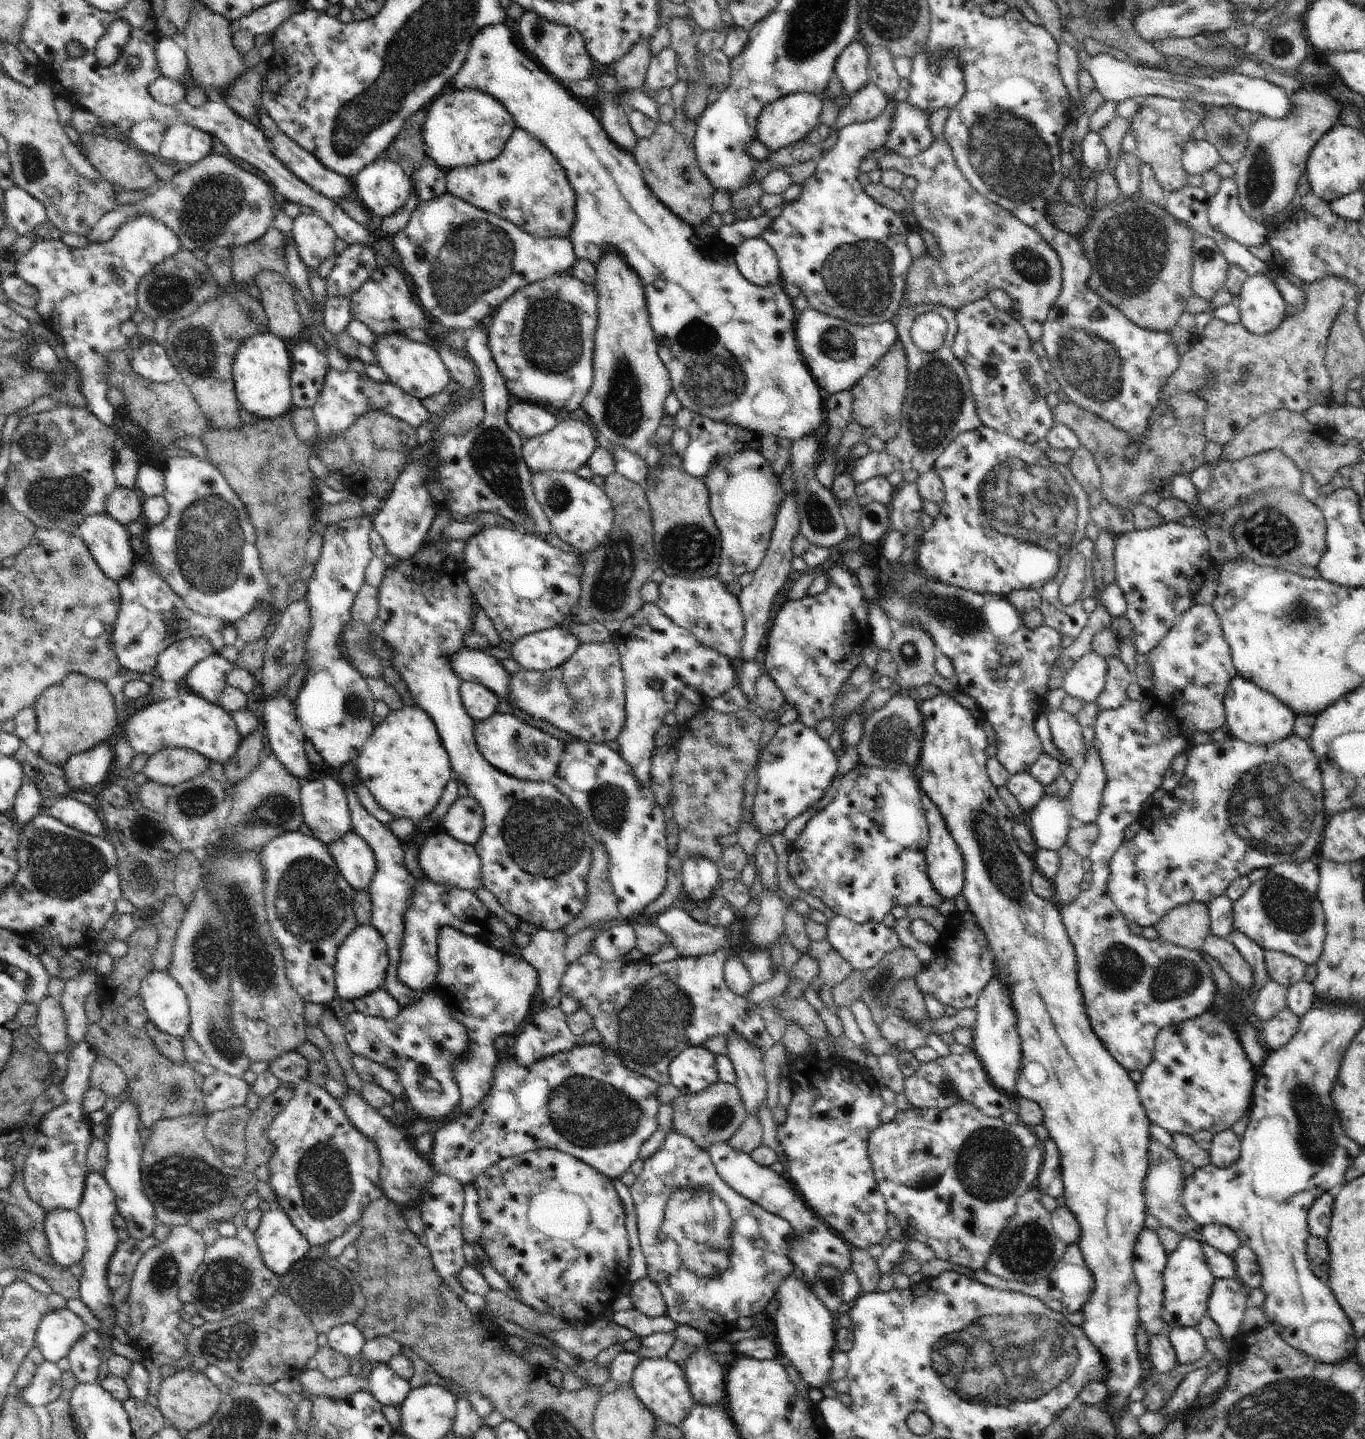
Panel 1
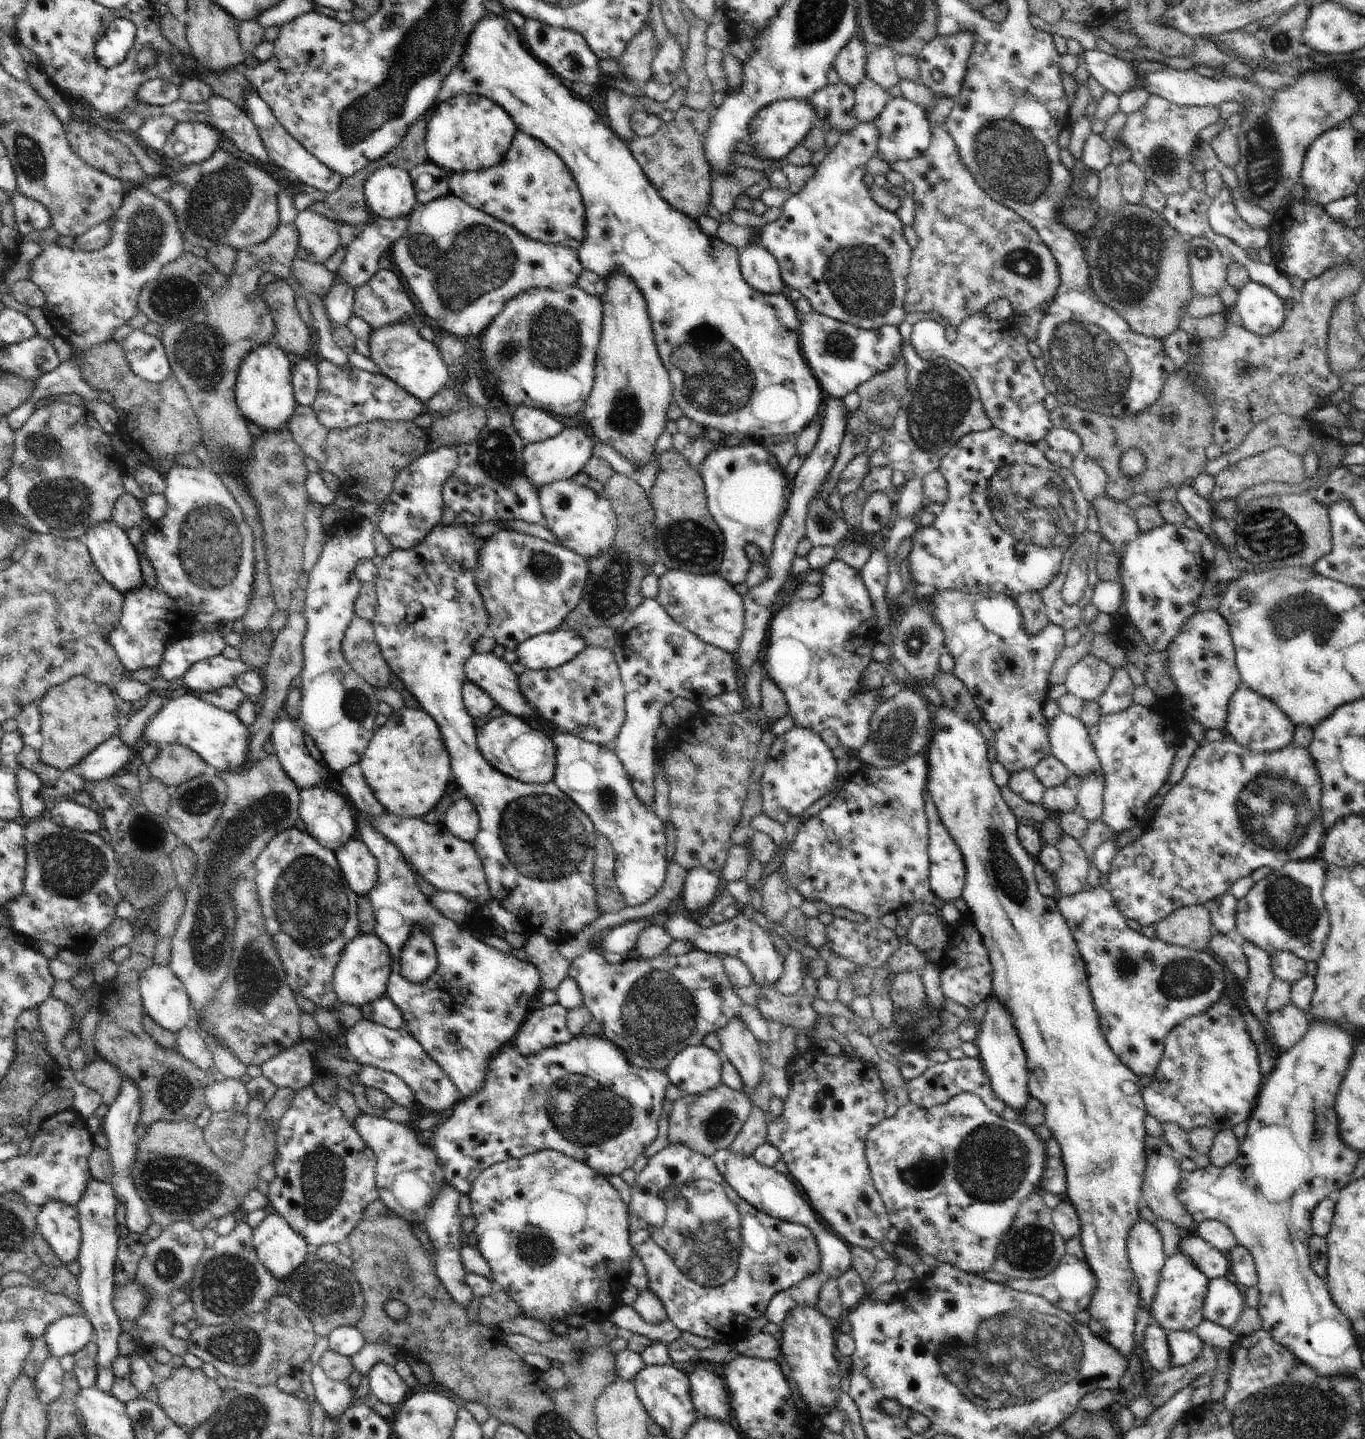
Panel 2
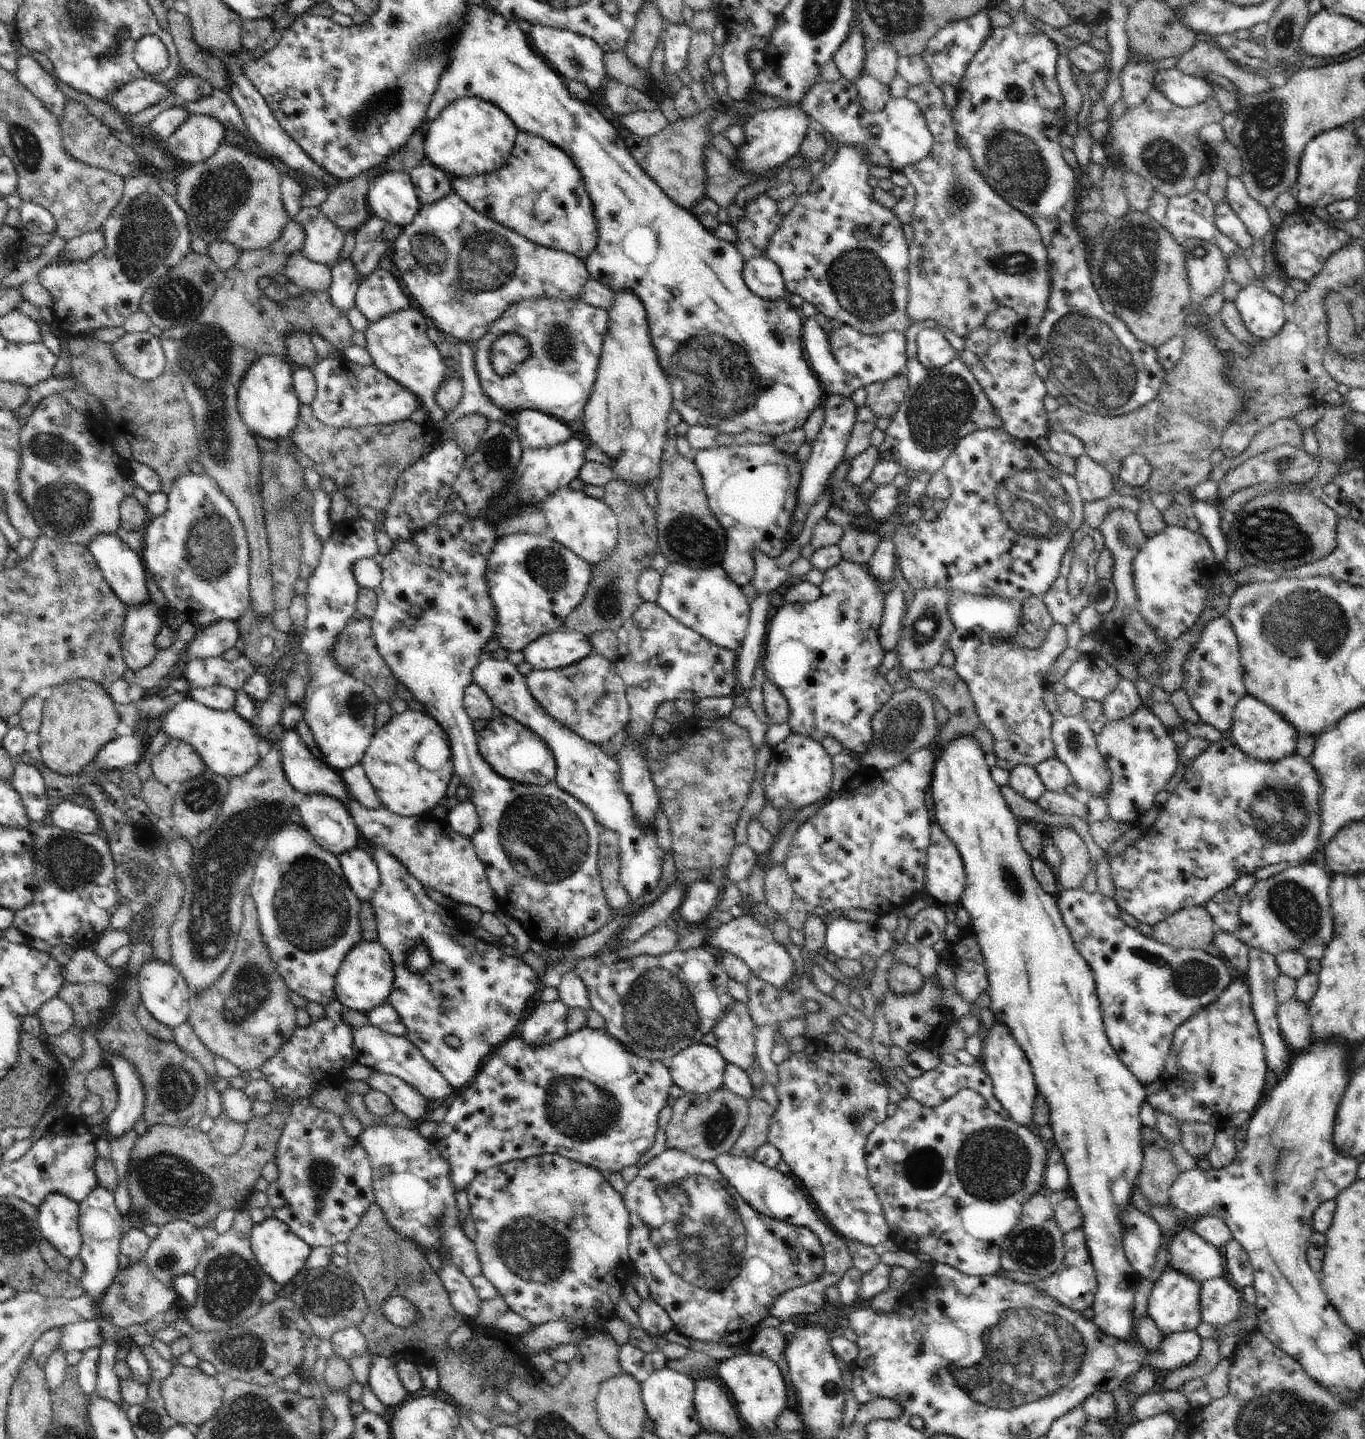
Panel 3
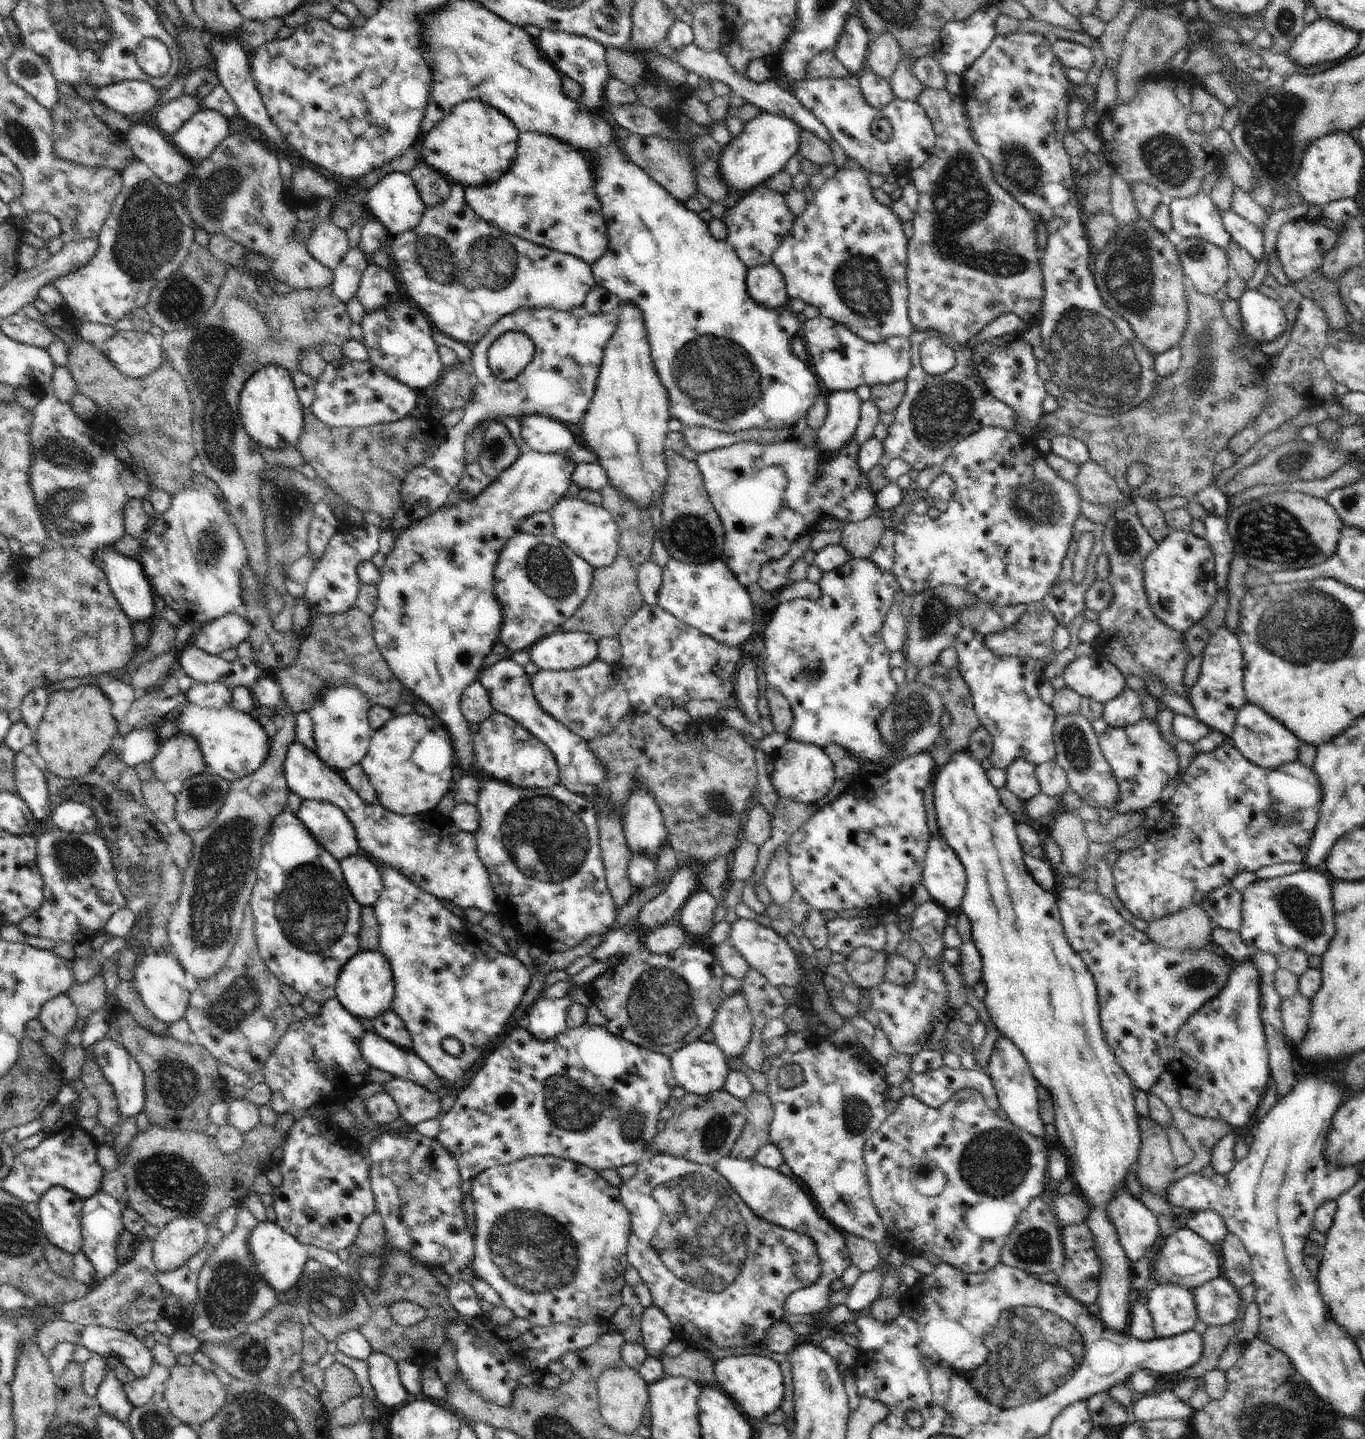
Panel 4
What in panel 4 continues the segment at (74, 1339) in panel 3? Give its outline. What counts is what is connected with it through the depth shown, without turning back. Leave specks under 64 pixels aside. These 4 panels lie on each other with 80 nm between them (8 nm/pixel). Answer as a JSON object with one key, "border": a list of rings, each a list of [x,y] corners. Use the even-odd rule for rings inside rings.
{"border":[[[84,1325],[82,1336],[78,1334],[76,1346],[88,1348],[90,1352],[104,1358],[116,1357],[136,1376],[144,1378],[152,1368],[153,1354],[132,1333],[110,1329],[101,1325]]]}

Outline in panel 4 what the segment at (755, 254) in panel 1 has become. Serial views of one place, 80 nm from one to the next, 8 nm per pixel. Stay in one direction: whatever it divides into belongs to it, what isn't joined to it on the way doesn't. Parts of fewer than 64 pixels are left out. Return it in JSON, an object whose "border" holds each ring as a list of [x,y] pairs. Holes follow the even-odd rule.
{"border":[[[756,264],[756,268],[747,268],[745,282],[752,300],[764,308],[782,308],[789,305],[784,276],[773,264]]]}

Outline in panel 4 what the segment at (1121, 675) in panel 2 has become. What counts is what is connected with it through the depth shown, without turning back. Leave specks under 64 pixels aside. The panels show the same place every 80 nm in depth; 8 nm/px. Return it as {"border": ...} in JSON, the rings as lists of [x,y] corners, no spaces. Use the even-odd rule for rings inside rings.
{"border":[[[1126,686],[1124,693],[1118,698],[1104,704],[1103,718],[1112,728],[1126,728],[1132,726],[1143,716],[1143,702],[1141,697]]]}

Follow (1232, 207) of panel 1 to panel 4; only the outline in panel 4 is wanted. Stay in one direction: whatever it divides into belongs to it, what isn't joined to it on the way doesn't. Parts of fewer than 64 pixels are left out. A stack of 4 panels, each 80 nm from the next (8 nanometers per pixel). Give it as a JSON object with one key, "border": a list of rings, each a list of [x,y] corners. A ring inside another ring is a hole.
{"border":[[[1232,210],[1222,212],[1222,224],[1228,230],[1231,240],[1234,240],[1240,248],[1244,248],[1258,264],[1264,260],[1264,232],[1252,224],[1248,224],[1244,218],[1235,214]]]}

